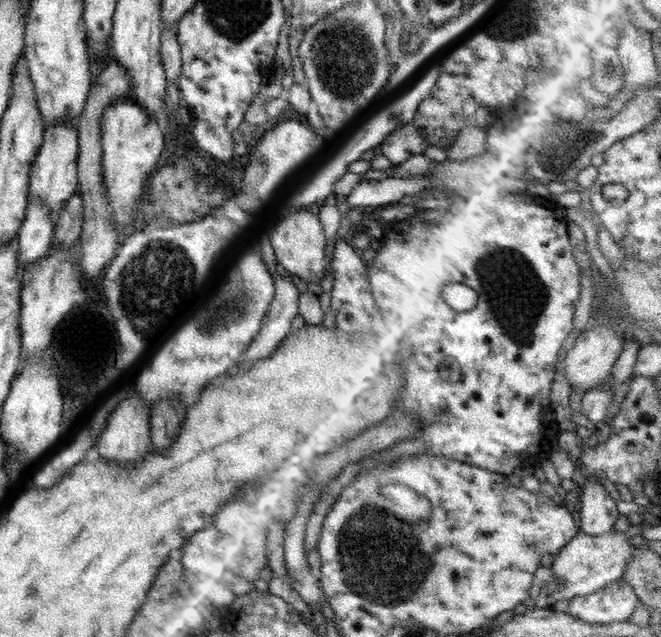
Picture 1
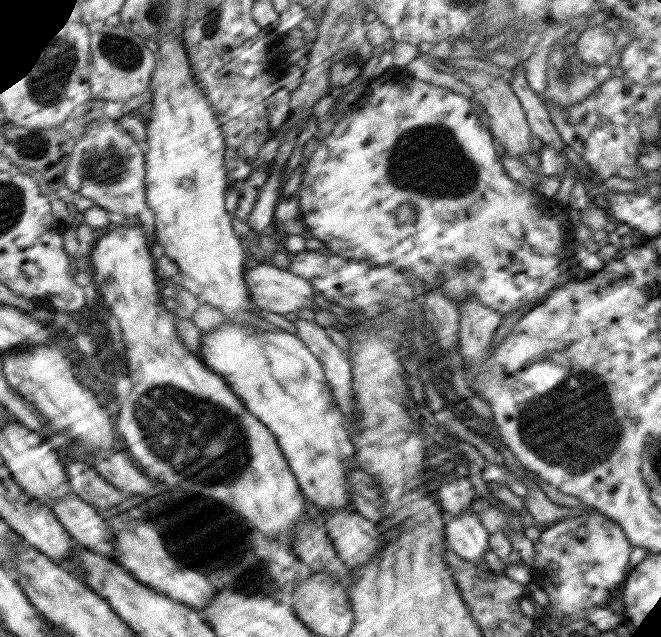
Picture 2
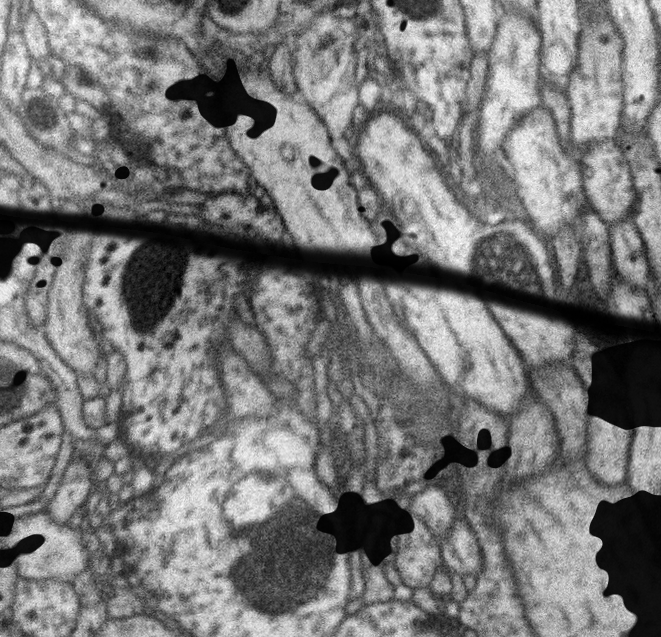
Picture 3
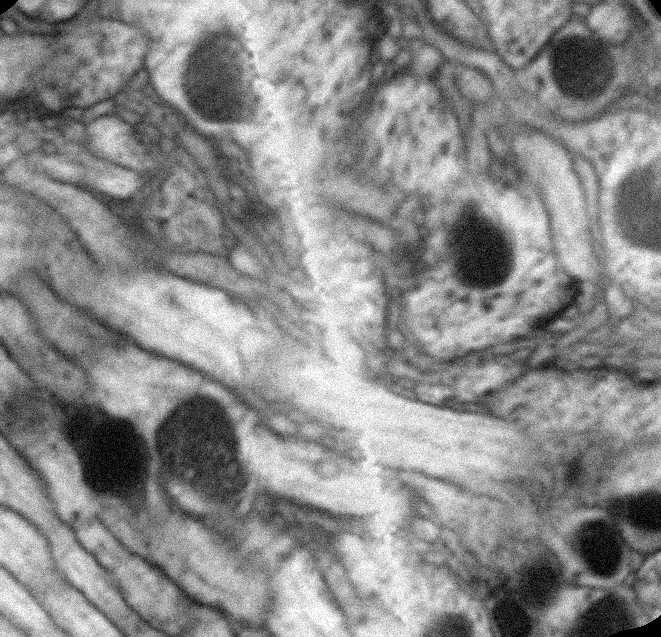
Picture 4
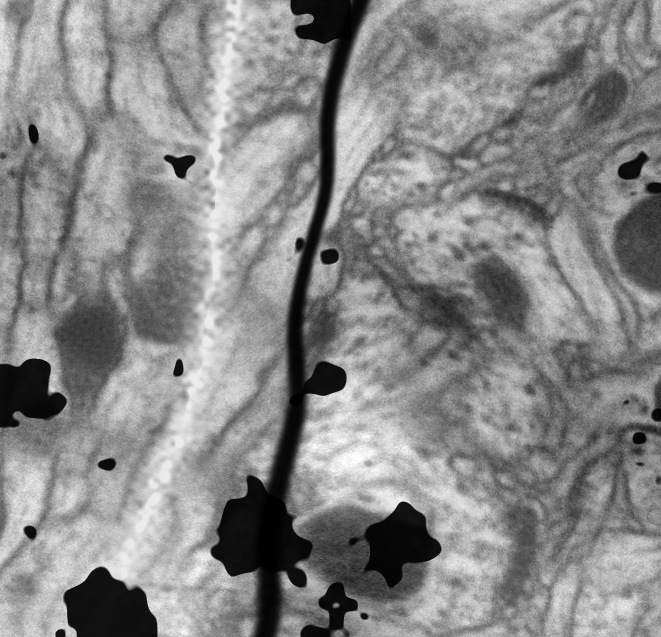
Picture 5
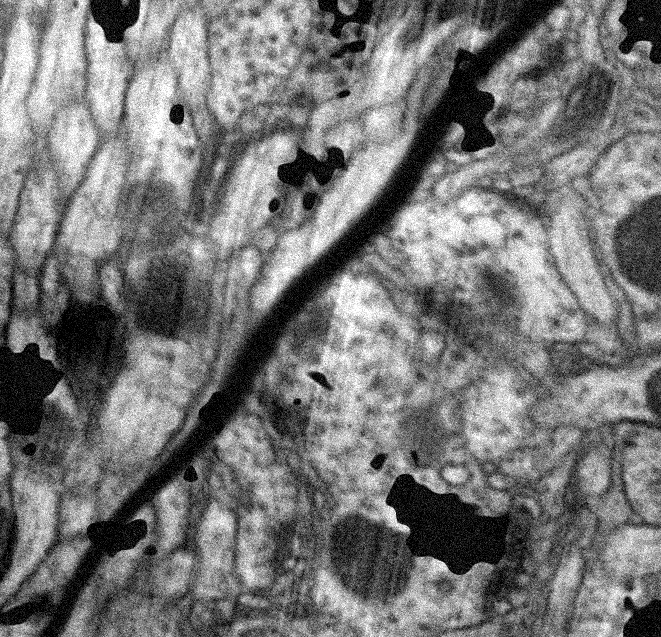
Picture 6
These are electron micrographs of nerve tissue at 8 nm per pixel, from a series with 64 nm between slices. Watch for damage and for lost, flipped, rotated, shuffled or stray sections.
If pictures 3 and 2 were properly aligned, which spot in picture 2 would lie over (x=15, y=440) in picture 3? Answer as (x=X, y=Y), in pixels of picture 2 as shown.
(x=599, y=117)

